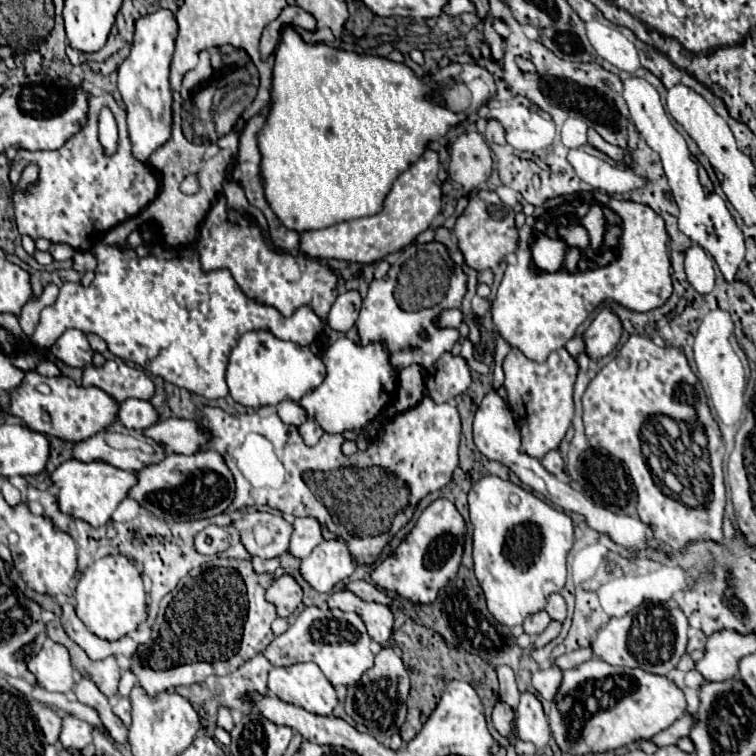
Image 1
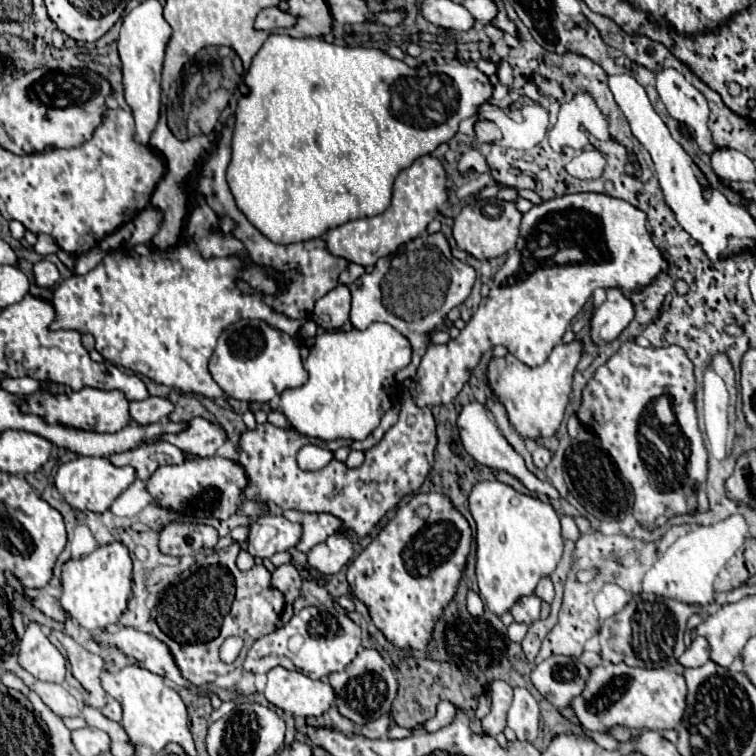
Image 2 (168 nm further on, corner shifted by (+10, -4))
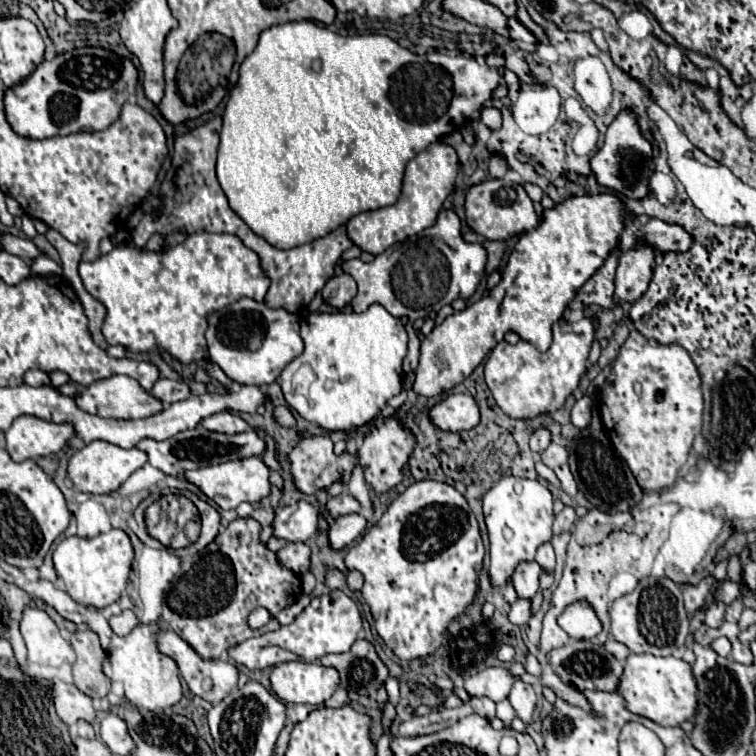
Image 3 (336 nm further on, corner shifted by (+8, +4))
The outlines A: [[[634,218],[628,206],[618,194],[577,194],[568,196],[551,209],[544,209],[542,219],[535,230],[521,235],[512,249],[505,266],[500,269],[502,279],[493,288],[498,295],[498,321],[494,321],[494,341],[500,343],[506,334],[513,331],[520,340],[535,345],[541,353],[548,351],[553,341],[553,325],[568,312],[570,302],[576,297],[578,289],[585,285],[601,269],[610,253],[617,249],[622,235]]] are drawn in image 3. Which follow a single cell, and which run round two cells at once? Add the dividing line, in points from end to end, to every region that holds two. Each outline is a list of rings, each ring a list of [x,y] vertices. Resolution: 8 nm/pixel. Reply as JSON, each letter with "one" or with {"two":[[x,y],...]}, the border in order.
{"A":"one"}

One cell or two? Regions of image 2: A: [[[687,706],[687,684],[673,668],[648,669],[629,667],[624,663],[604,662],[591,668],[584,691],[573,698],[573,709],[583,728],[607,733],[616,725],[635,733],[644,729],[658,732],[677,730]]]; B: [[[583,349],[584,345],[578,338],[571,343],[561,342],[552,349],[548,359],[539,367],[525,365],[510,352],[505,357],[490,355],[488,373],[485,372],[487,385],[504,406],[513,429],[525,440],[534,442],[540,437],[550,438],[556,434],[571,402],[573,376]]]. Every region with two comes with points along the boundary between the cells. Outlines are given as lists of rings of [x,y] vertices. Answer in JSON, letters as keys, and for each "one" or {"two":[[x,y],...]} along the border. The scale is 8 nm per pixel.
{"A":"one","B":"one"}

